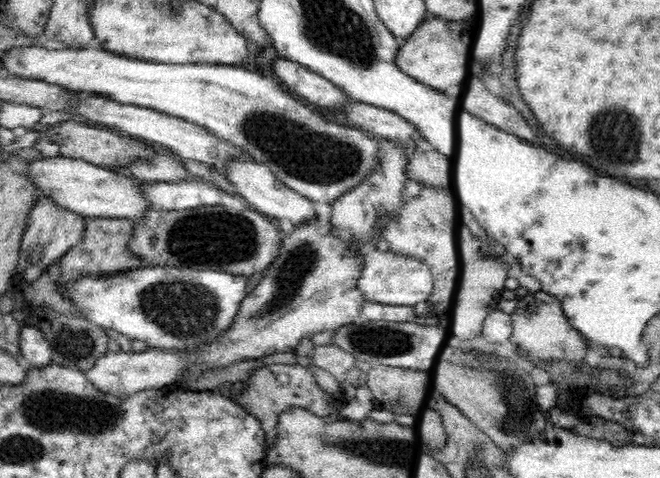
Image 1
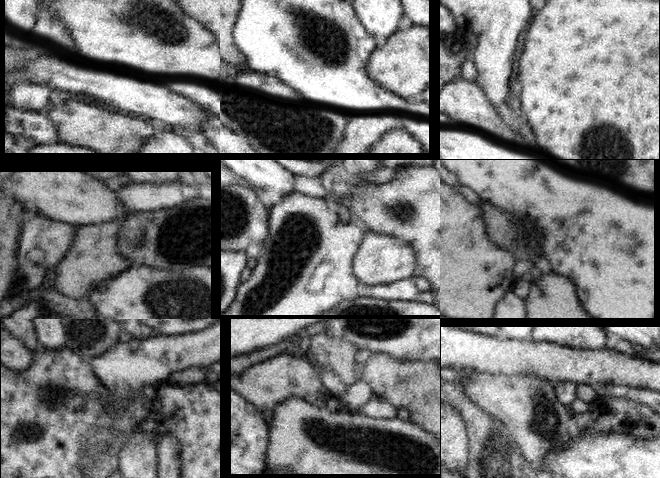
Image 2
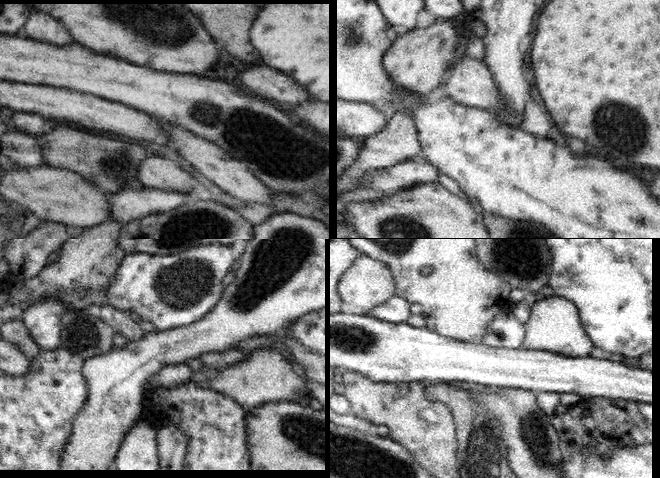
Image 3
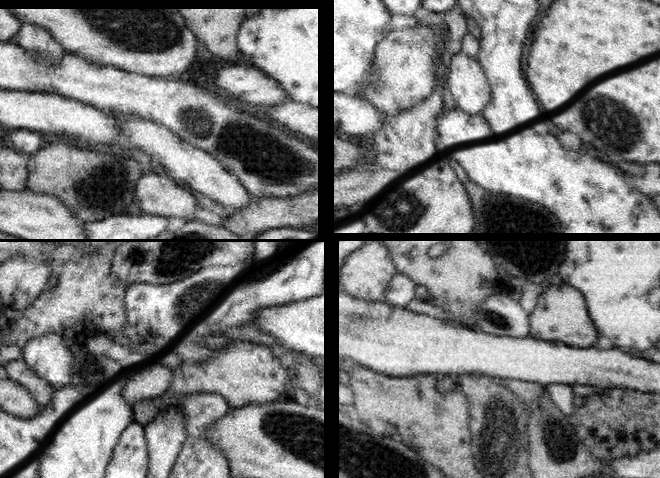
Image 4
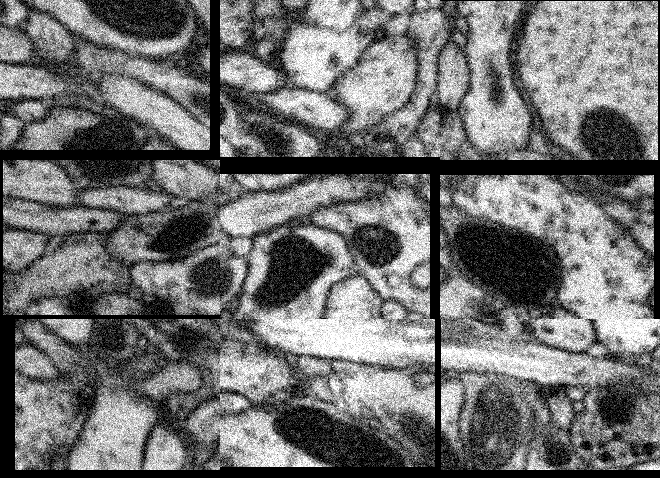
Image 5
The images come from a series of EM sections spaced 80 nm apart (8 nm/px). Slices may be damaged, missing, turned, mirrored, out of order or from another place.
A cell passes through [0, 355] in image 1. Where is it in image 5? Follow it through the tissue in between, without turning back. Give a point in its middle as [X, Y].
[28, 361]

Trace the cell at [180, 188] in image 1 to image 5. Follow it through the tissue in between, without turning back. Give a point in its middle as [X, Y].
[126, 200]

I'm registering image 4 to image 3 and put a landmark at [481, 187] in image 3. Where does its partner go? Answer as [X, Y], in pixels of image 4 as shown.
[476, 167]

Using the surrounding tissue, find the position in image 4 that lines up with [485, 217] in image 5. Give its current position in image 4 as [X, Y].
[500, 185]

